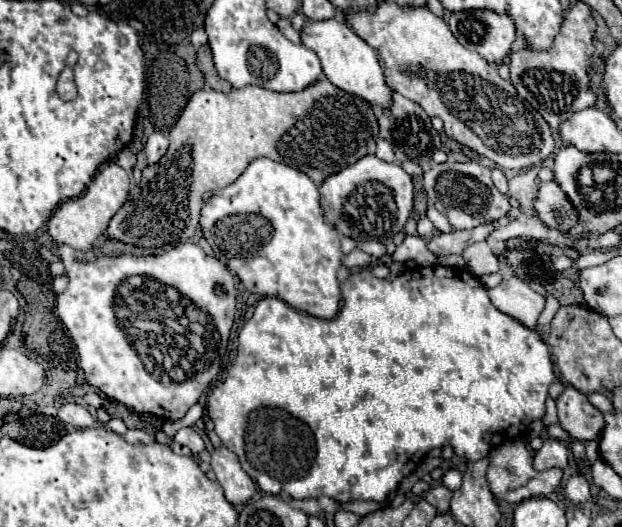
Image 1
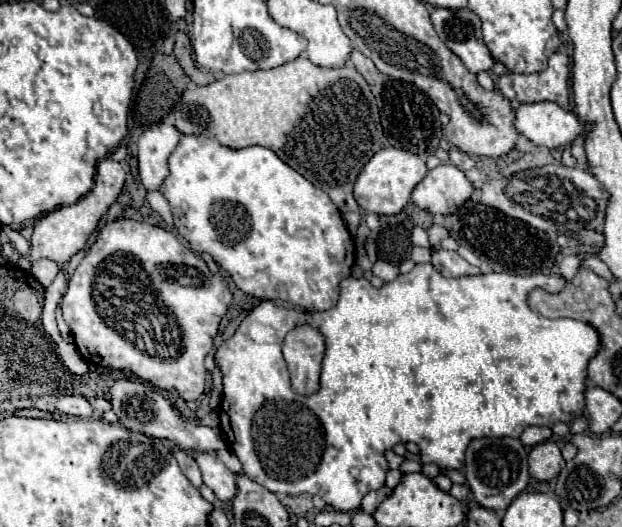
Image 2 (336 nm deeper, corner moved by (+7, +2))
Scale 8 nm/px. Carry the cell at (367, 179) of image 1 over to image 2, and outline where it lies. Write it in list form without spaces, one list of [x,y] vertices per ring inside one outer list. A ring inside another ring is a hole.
[[[394,146],[382,148],[380,152],[376,152],[370,162],[364,166],[362,174],[356,178],[354,184],[354,198],[358,200],[358,204],[366,210],[366,212],[376,212],[376,214],[398,214],[402,212],[402,208],[408,204],[410,194],[414,190],[414,186],[426,176],[428,168],[426,162],[408,152],[408,150],[400,150]]]

